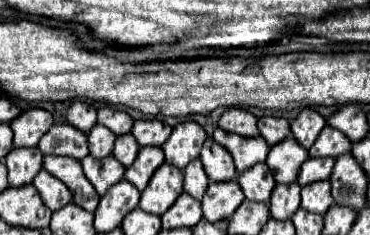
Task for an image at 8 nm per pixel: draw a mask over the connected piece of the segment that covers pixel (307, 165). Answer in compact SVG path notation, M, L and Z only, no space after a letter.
M307 159L297 175L297 183L301 187L305 187L309 183L329 179L333 165L335 165L335 159Z

